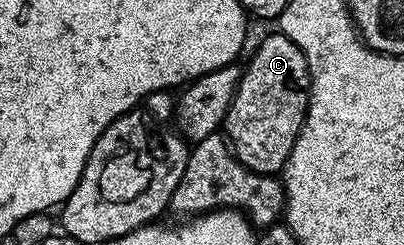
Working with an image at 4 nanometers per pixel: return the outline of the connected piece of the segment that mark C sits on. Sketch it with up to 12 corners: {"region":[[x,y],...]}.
{"region":[[273,34],[245,64],[224,124],[235,157],[274,175],[310,104],[310,66]]}

